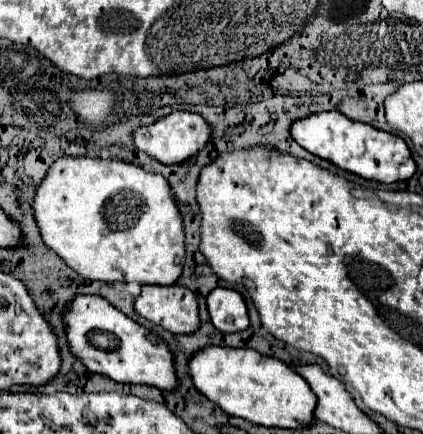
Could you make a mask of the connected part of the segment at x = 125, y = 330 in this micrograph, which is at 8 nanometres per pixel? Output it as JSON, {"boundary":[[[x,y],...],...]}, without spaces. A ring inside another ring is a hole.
{"boundary":[[[76,296],[72,312],[64,316],[68,326],[68,342],[72,352],[86,364],[90,372],[104,374],[114,382],[124,384],[146,384],[160,390],[176,390],[178,376],[174,368],[174,354],[168,344],[152,330],[140,326],[124,312],[116,310],[100,296]],[[92,334],[102,334],[104,346],[92,342]]]}

